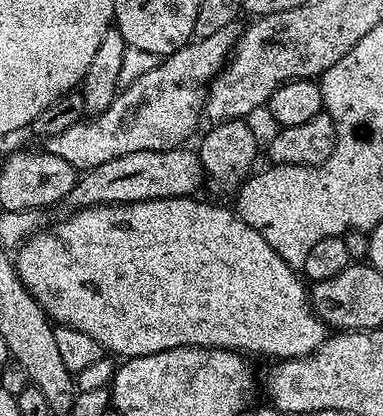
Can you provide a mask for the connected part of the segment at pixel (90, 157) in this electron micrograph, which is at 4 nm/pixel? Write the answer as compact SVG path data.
M227 25L215 35L193 39L178 51L169 53L150 71L146 71L146 75L134 79L134 83L121 88L107 111L95 119L88 119L70 127L70 131L62 131L62 135L47 138L47 152L66 159L66 163L73 165L77 171L87 171L110 159L118 159L118 155L130 155L130 151L166 151L181 148L187 142L184 140L199 127L200 116L202 118L205 116L210 86L220 76L240 39L240 34L241 30L236 25Z

